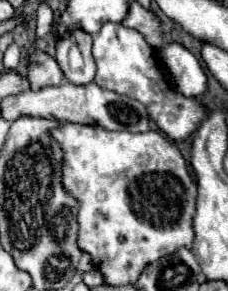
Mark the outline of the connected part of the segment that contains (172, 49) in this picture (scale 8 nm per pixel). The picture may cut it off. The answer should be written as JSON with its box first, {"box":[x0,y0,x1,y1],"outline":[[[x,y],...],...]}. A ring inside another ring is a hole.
{"box":[159,43,207,97],"outline":[[[163,43],[159,49],[163,63],[173,75],[175,89],[185,97],[203,95],[207,89],[207,77],[199,67],[195,55],[177,43]]]}

